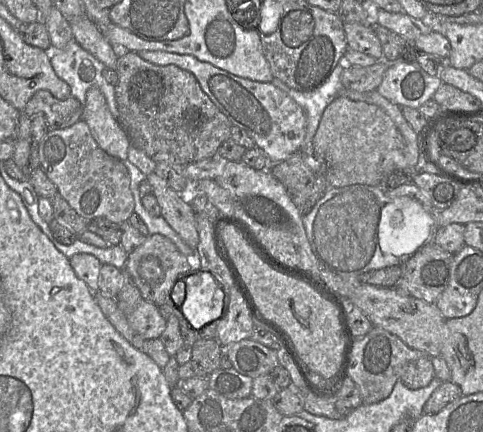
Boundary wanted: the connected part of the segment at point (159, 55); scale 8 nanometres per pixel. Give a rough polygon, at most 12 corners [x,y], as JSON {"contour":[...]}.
{"contour":[[136,52],[194,75],[270,163],[303,151],[306,115],[271,82],[192,55]]}

